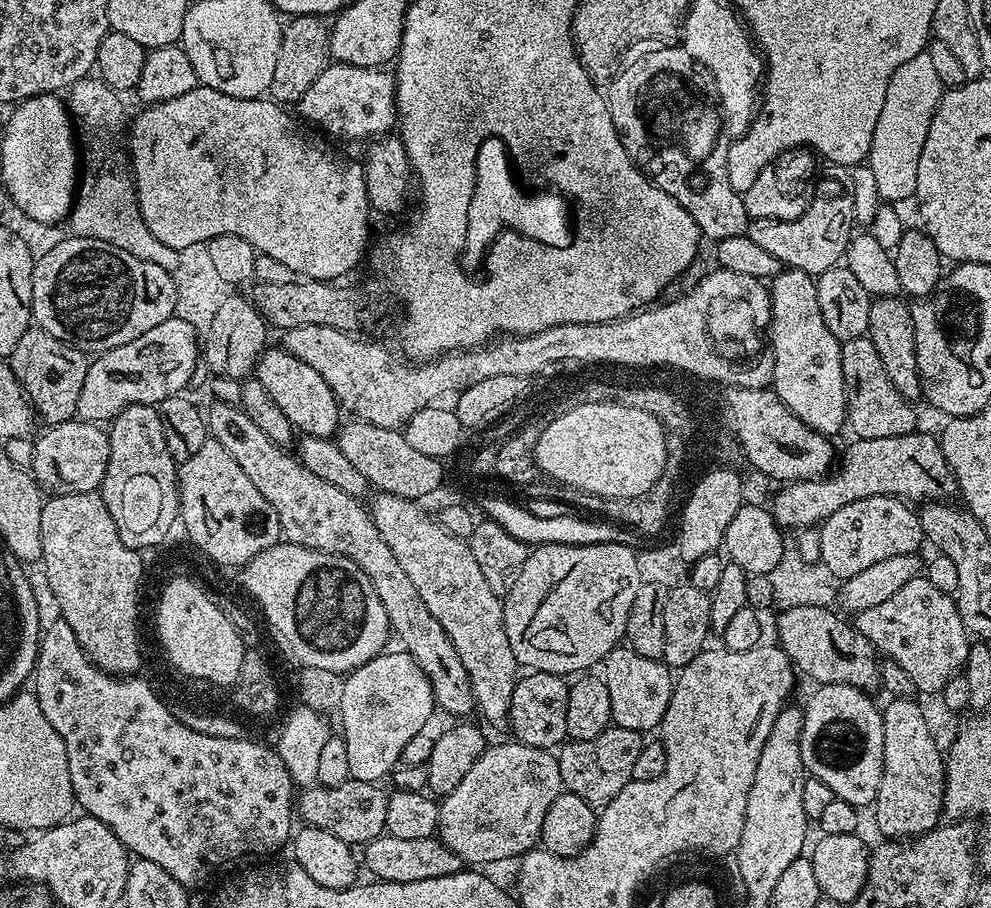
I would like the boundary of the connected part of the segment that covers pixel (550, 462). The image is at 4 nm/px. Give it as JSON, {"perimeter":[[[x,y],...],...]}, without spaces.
{"perimeter":[[[589,406],[580,408],[580,412],[572,412],[572,416],[564,416],[564,420],[556,420],[552,428],[548,428],[548,436],[538,438],[536,446],[536,464],[545,477],[549,476],[557,485],[565,485],[575,489],[577,493],[588,493],[592,496],[602,496],[606,499],[632,499],[632,492],[644,492],[656,475],[660,472],[660,464],[664,464],[664,440],[660,440],[660,428],[656,428],[656,420],[648,420],[644,412],[628,412],[628,408],[612,408],[610,406]]]}

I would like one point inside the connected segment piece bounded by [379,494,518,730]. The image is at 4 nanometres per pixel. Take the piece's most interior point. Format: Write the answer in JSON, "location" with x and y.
{"location":[441,565]}

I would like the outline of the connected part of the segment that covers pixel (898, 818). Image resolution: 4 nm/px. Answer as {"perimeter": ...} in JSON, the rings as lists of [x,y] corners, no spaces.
{"perimeter":[[[892,698],[887,701],[888,705],[883,705],[882,711],[884,717],[882,718],[882,754],[884,755],[884,769],[882,770],[882,782],[880,789],[876,795],[876,802],[874,811],[876,811],[876,828],[881,832],[881,837],[884,838],[915,838],[924,835],[925,832],[932,831],[941,823],[942,813],[944,810],[944,761],[945,757],[942,755],[942,748],[936,745],[936,740],[932,737],[932,732],[928,729],[928,720],[924,717],[924,712],[915,703],[912,698]]]}

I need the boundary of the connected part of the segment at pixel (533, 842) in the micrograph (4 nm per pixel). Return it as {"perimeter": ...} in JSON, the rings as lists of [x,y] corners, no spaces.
{"perimeter":[[[519,742],[512,744],[496,744],[485,747],[483,754],[466,770],[466,778],[454,786],[439,801],[440,827],[438,839],[468,866],[484,866],[480,864],[496,864],[499,860],[519,858],[525,852],[537,847],[542,830],[542,818],[546,818],[546,810],[558,798],[564,783],[560,777],[560,761],[549,749],[526,746]]]}

